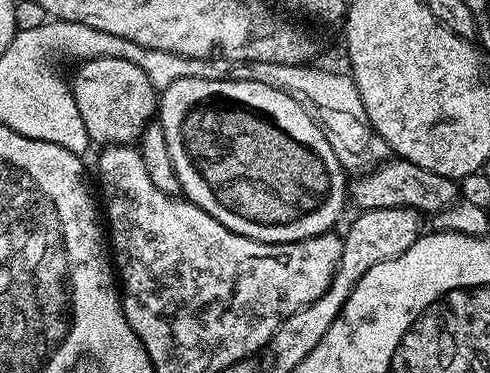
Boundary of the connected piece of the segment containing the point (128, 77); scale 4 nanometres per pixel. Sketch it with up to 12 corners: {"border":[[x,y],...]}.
{"border":[[87,58],[72,89],[91,143],[137,143],[160,97],[119,58]]}

